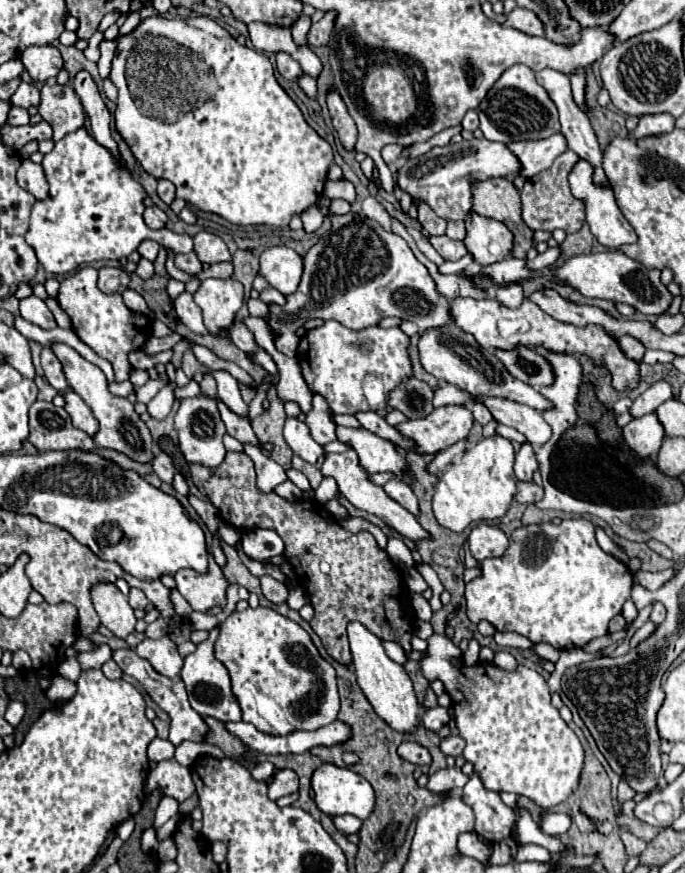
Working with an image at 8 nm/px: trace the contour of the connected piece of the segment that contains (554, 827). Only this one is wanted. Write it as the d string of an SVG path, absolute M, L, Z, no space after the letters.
M549 813L549 815L543 815L541 831L547 833L547 835L565 833L569 827L571 827L571 819L565 813Z

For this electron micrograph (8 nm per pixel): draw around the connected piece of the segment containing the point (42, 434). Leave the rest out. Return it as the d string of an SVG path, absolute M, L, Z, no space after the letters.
M35 401L29 409L29 437L27 441L37 447L37 451L61 451L61 449L81 449L87 435L71 425L71 417L63 407L55 407L49 401Z

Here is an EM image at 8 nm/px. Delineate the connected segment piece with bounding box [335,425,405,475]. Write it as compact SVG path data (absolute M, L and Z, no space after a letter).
M337 425L335 433L337 433L337 441L357 451L361 465L369 473L391 471L395 475L405 475L405 459L393 449L393 445L387 439L381 439L379 435L373 435L363 427L353 429L353 427Z

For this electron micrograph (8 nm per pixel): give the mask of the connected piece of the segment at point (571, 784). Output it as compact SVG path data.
M431 635L421 671L429 681L441 679L445 683L453 699L459 735L467 741L463 757L473 763L485 787L525 795L541 807L563 803L577 789L583 747L551 705L547 681L523 665L515 671L503 671L491 663L465 667L463 663L451 665L451 657L461 657L459 647L445 635Z

